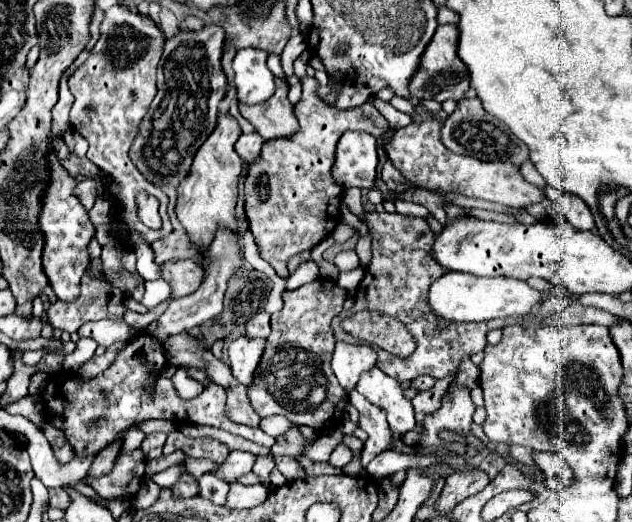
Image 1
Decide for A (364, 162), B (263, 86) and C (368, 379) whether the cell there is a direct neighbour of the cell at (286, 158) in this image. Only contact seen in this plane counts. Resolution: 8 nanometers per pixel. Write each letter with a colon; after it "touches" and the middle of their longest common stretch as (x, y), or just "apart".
A: touches (335, 152)
B: apart
C: apart

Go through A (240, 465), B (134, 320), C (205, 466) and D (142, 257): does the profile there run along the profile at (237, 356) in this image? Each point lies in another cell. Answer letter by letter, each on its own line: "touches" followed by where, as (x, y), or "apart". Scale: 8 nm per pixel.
A: apart
B: apart
C: apart
D: apart

